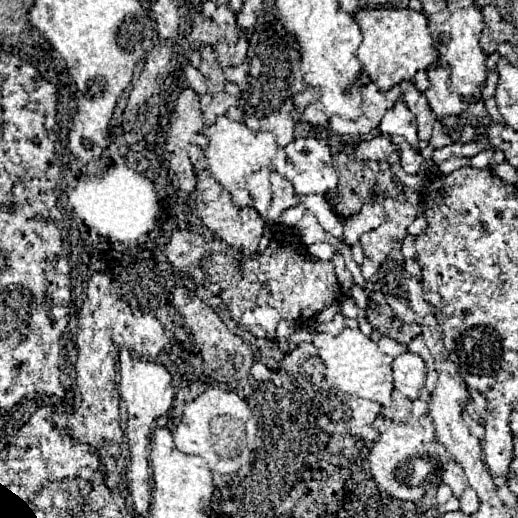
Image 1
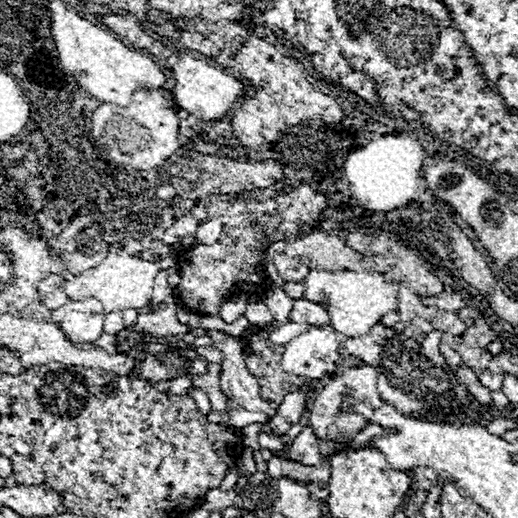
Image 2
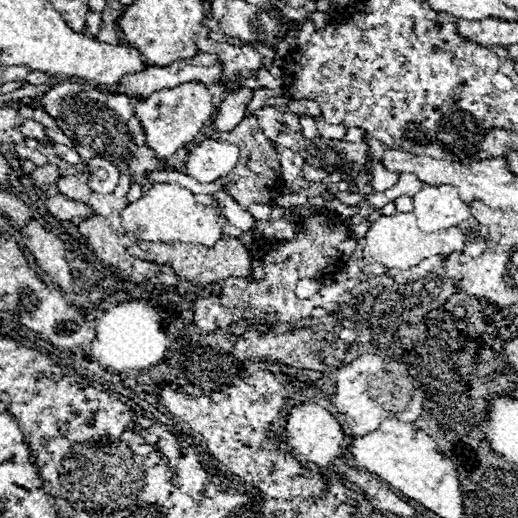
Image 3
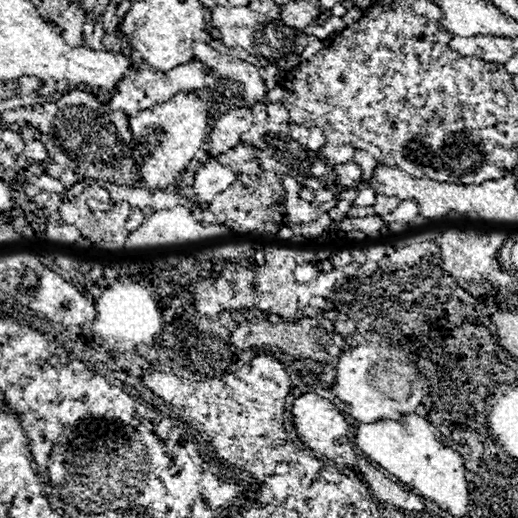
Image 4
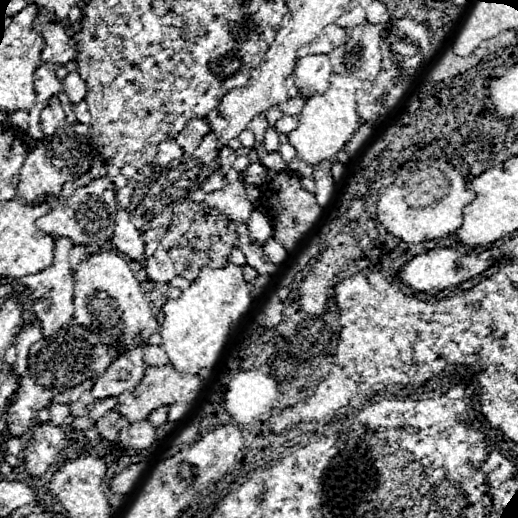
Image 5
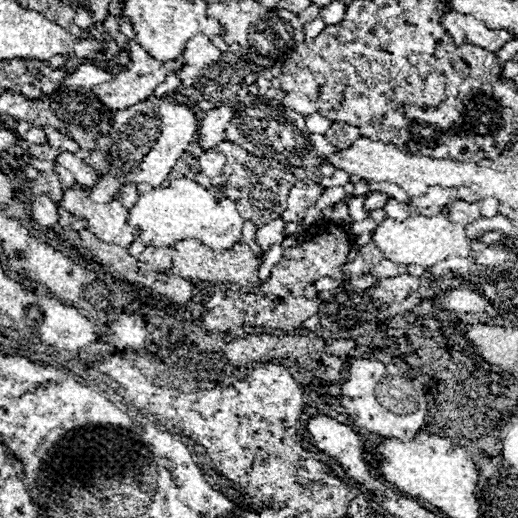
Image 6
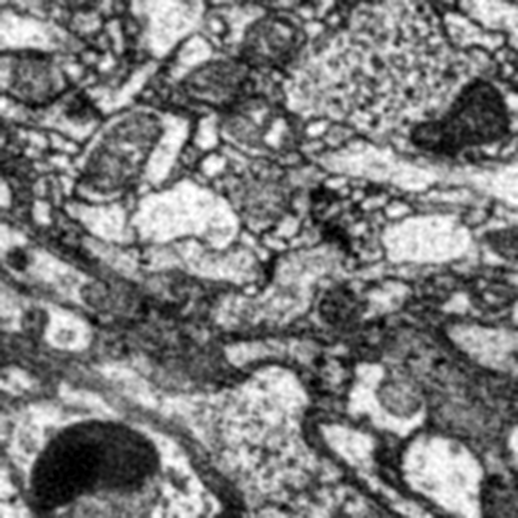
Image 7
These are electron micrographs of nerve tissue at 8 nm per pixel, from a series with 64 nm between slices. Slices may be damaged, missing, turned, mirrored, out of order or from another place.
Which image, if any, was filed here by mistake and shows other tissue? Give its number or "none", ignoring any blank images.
none

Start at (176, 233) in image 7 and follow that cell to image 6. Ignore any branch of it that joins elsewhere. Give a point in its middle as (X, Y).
(183, 210)

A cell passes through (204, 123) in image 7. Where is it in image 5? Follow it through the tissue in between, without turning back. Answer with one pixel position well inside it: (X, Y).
(128, 239)

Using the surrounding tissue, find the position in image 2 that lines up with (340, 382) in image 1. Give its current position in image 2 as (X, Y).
(112, 259)

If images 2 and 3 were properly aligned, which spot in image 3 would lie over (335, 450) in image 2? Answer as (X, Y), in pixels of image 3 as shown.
(192, 65)

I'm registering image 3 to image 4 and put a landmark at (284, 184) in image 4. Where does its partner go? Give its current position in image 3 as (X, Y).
(282, 165)

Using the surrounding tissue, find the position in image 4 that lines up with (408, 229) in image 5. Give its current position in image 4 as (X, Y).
(349, 384)

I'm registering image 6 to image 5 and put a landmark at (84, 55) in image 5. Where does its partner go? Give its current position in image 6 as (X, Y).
(364, 5)

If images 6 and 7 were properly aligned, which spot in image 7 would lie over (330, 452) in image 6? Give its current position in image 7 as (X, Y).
(330, 452)

